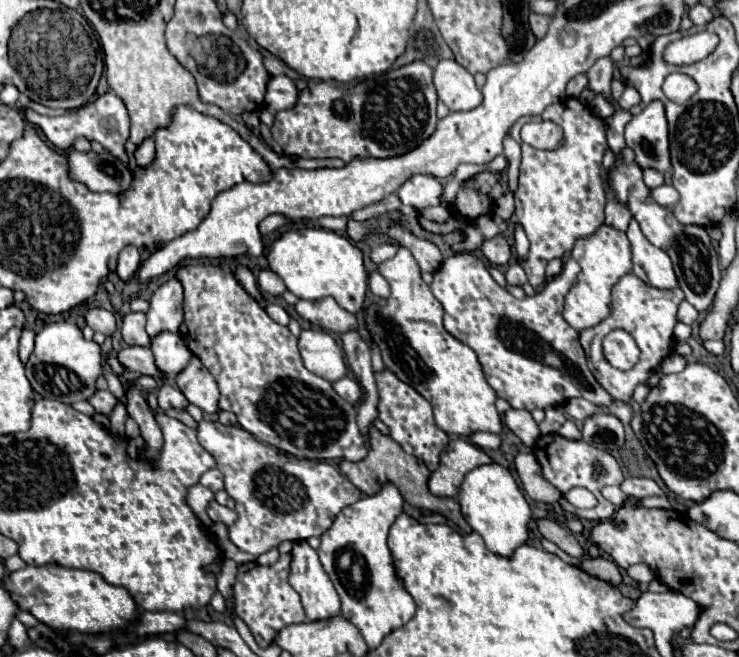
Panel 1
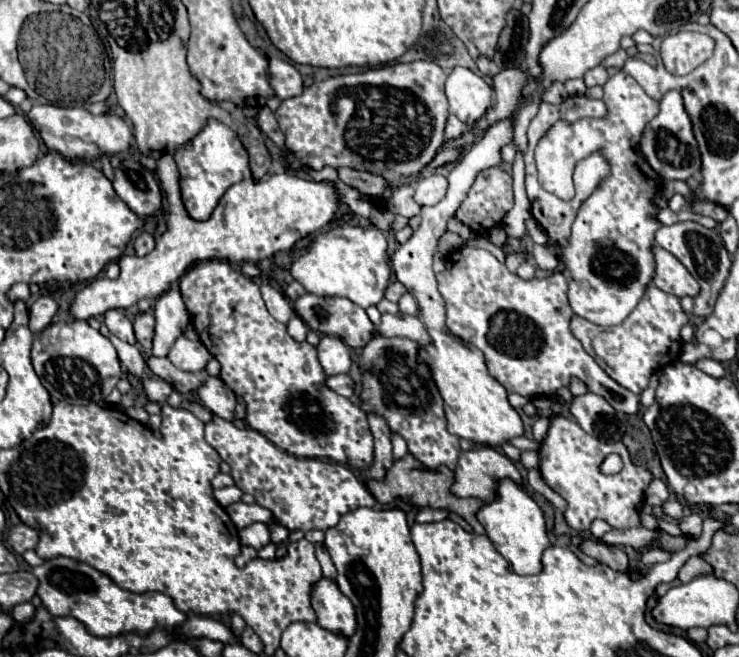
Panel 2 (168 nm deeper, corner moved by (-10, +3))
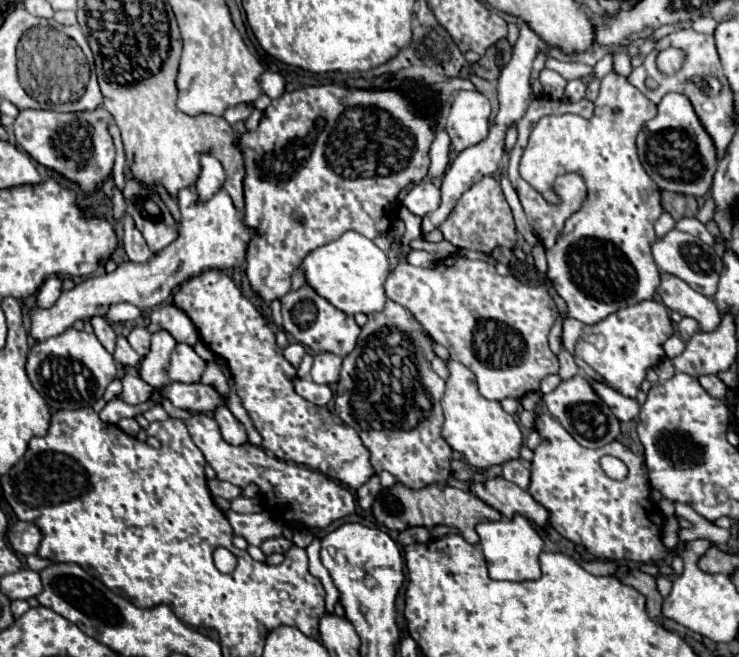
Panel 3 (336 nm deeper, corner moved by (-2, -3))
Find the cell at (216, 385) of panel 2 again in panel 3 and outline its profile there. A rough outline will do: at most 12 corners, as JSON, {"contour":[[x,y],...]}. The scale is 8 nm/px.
{"contour":[[218,407],[214,419],[230,445],[246,443],[244,425],[228,407]]}

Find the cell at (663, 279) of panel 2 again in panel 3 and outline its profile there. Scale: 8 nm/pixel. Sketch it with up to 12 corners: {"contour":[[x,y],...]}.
{"contour":[[662,273],[658,295],[668,309],[714,331],[716,303],[672,275]]}

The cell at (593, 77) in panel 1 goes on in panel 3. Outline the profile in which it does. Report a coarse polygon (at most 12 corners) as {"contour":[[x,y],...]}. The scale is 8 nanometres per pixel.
{"contour":[[572,79],[564,89],[568,101],[580,101],[586,91],[582,79]]}

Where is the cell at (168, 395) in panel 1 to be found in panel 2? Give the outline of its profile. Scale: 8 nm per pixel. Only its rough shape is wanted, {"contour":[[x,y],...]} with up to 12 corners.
{"contour":[[146,379],[142,389],[150,401],[166,403],[174,387],[162,379]]}

